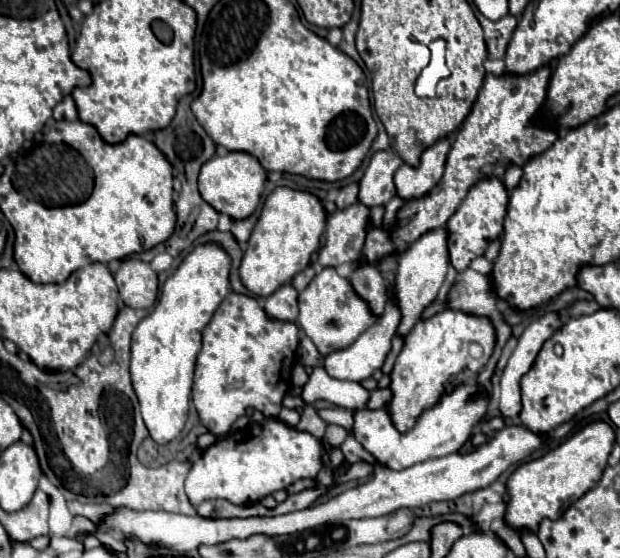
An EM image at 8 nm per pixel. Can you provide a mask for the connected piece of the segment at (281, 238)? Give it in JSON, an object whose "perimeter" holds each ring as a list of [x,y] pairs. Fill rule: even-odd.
{"perimeter":[[[277,187],[267,199],[249,239],[249,247],[241,263],[241,281],[257,297],[267,297],[281,285],[289,283],[299,271],[307,267],[311,255],[317,251],[319,239],[325,231],[327,211],[321,201],[307,191]]]}

